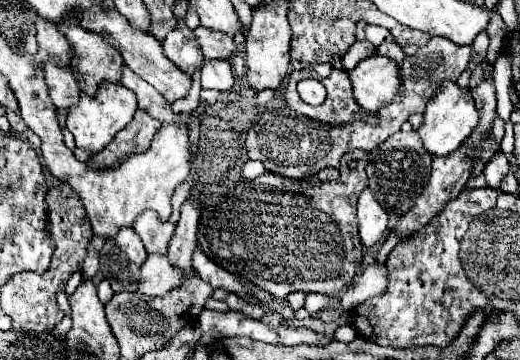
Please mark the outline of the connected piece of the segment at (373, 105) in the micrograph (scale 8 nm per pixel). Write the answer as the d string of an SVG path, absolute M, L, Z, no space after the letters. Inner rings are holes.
M369 56L347 74L351 76L357 104L367 112L377 112L399 92L399 66L391 58Z

